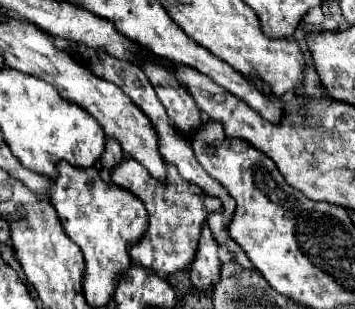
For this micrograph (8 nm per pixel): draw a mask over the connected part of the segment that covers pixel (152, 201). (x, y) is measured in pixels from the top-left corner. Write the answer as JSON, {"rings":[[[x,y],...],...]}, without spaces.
{"rings":[[[131,158],[125,160],[119,168],[115,168],[113,182],[125,190],[129,188],[137,198],[141,198],[141,202],[149,212],[147,236],[139,244],[129,248],[131,260],[141,268],[161,274],[163,278],[179,270],[187,270],[195,260],[195,254],[199,250],[201,230],[209,216],[203,204],[203,192],[195,184],[185,182],[171,164],[167,166],[167,184],[161,184],[153,180],[153,176],[139,162]]]}

